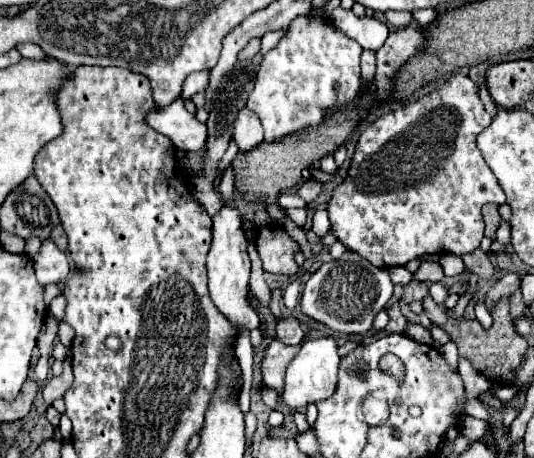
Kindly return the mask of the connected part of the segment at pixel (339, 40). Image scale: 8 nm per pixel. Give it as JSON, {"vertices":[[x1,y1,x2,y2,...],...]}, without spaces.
{"vertices":[[296,17,280,43,266,53,258,67,246,107,258,115,268,143,308,127,320,125,328,111,350,103,360,91,362,47,340,33,330,21]]}

